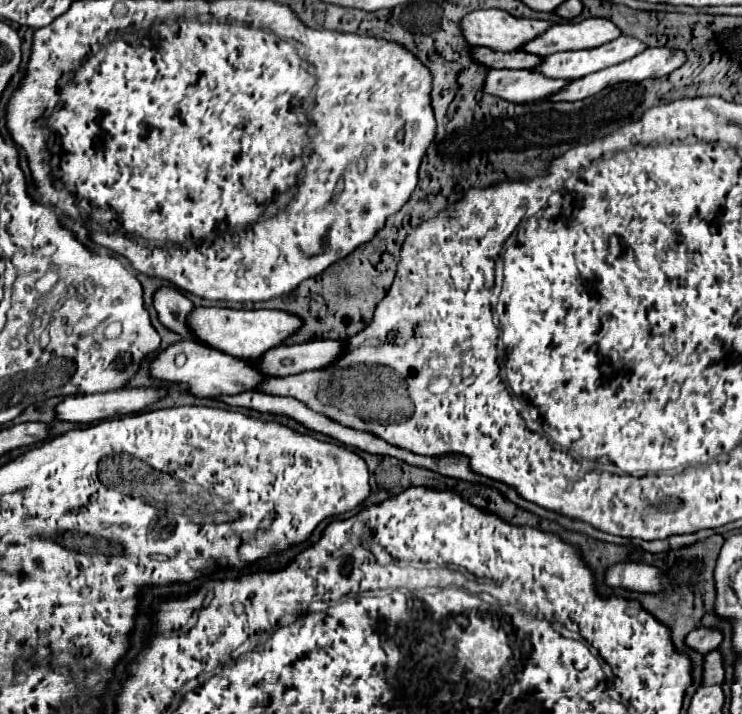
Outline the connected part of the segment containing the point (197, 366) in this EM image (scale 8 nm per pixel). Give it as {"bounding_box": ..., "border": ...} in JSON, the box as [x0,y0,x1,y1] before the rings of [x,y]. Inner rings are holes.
{"bounding_box":[149,340,263,398],"border":[[[181,340],[181,342],[167,346],[165,350],[159,350],[157,356],[149,364],[149,376],[157,378],[161,382],[183,384],[189,394],[199,396],[199,398],[213,398],[219,394],[233,396],[233,394],[249,392],[249,390],[255,390],[257,384],[263,380],[263,374],[257,372],[247,360],[239,360],[229,354],[221,354],[219,350],[207,348],[195,340]],[[179,352],[183,352],[187,356],[187,362],[181,368],[175,366],[175,354],[179,354]]]}

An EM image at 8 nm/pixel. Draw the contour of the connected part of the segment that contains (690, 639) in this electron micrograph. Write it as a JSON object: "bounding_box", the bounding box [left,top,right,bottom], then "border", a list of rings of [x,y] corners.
{"bounding_box":[685,628,723,654],"border":[[[697,628],[697,630],[693,630],[693,632],[687,634],[685,644],[691,650],[699,652],[699,654],[709,654],[709,652],[713,652],[721,644],[721,640],[723,640],[721,632],[707,630],[707,628]]]}

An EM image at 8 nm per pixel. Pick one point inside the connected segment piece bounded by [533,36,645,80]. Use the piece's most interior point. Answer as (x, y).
(566, 65)

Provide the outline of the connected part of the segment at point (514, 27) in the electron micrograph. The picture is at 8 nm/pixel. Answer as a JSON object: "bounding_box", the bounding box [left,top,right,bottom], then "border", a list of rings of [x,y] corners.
{"bounding_box":[461,10,551,50],"border":[[[473,10],[461,18],[461,32],[469,46],[485,46],[489,50],[517,50],[525,42],[543,34],[551,22],[515,18],[505,10]]]}

